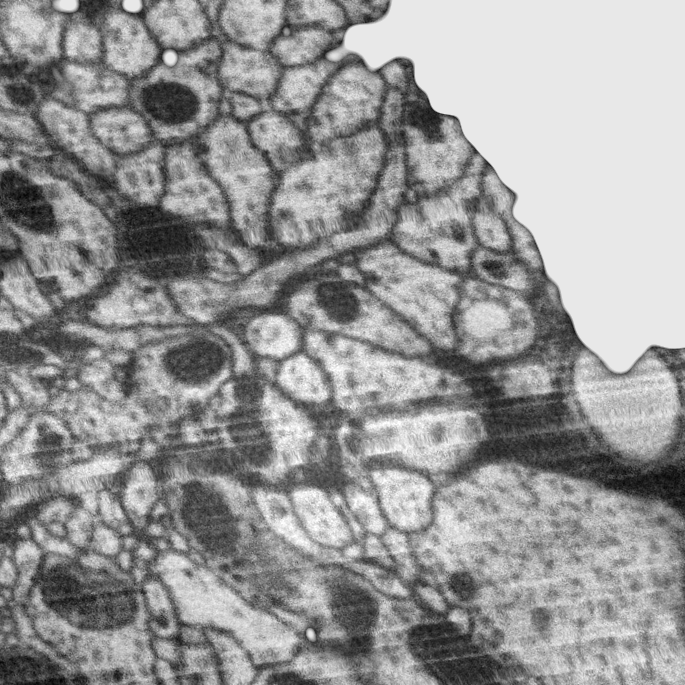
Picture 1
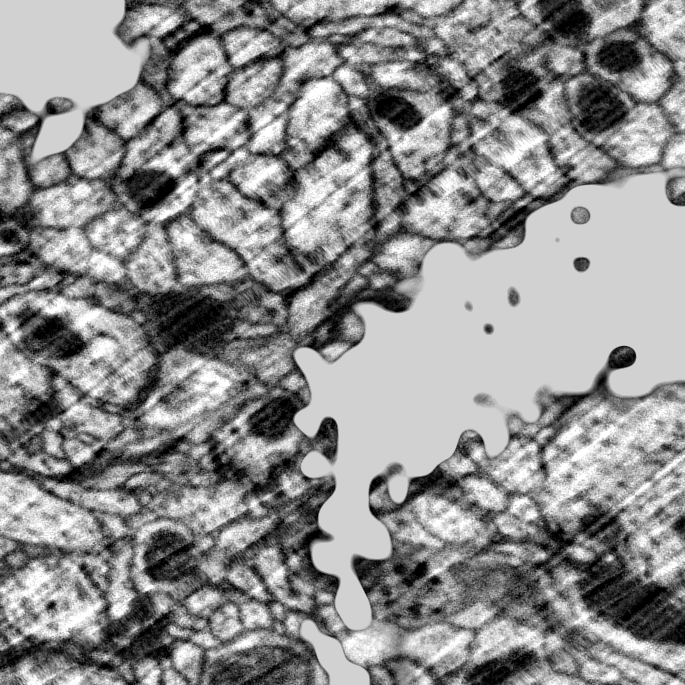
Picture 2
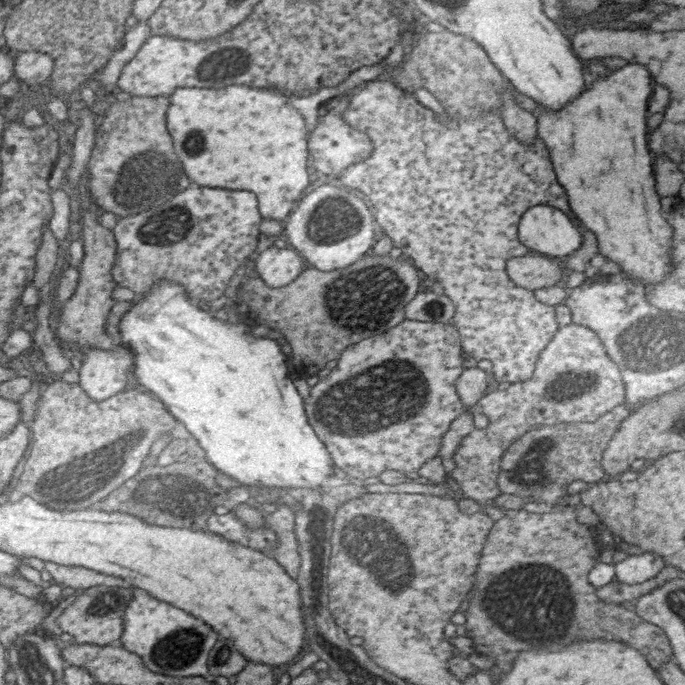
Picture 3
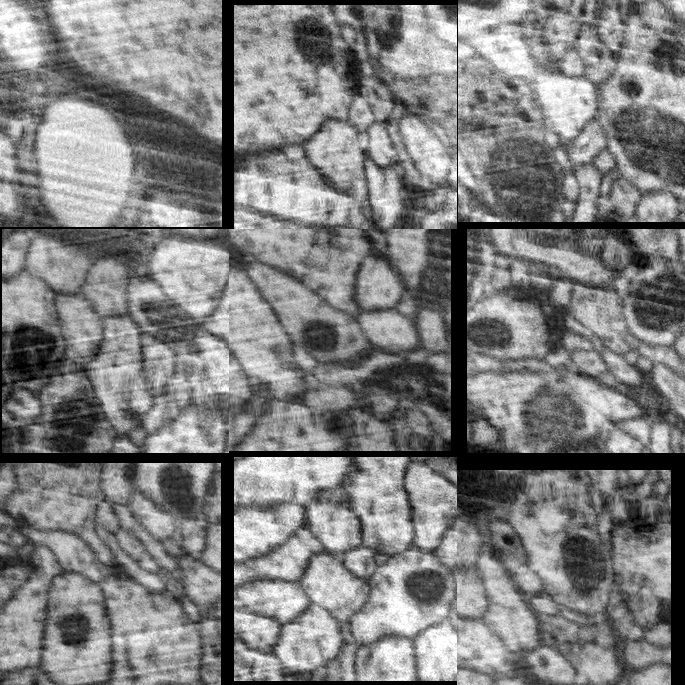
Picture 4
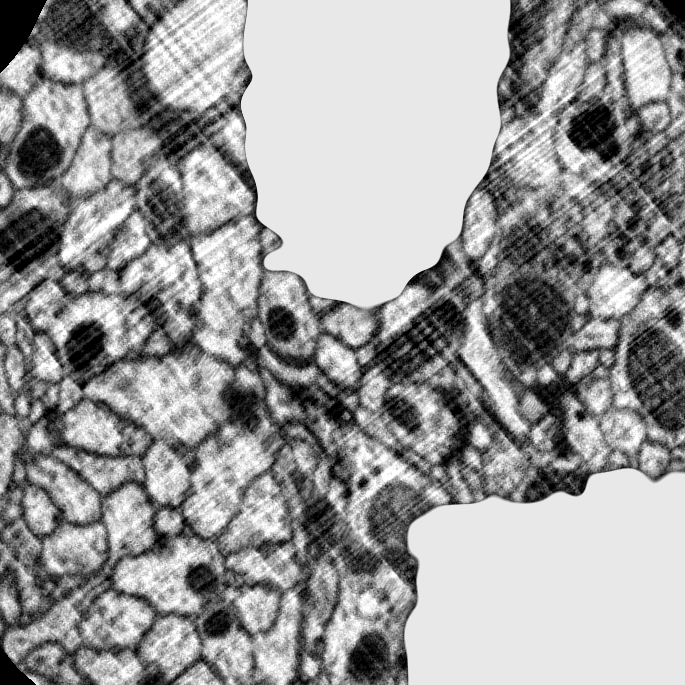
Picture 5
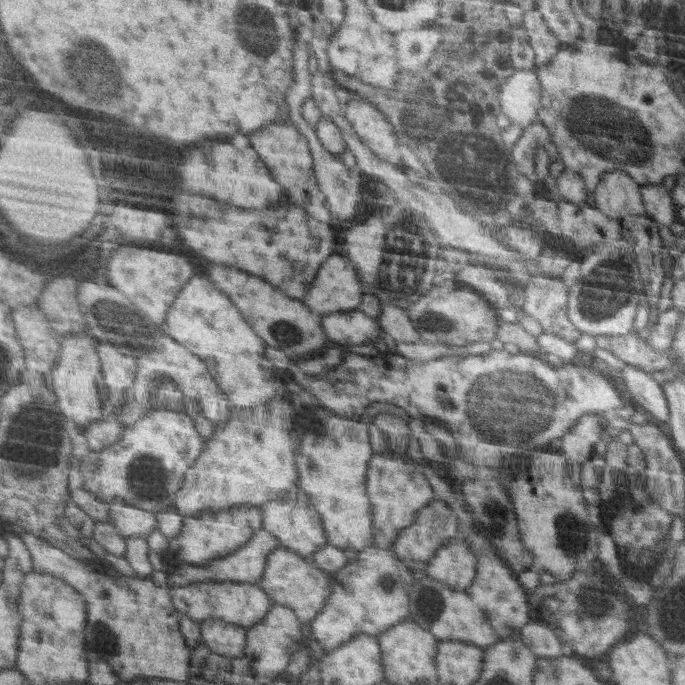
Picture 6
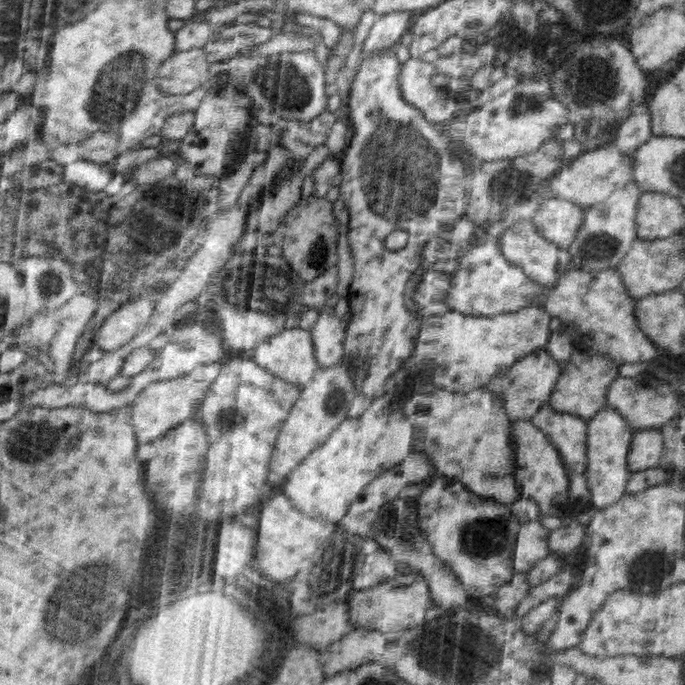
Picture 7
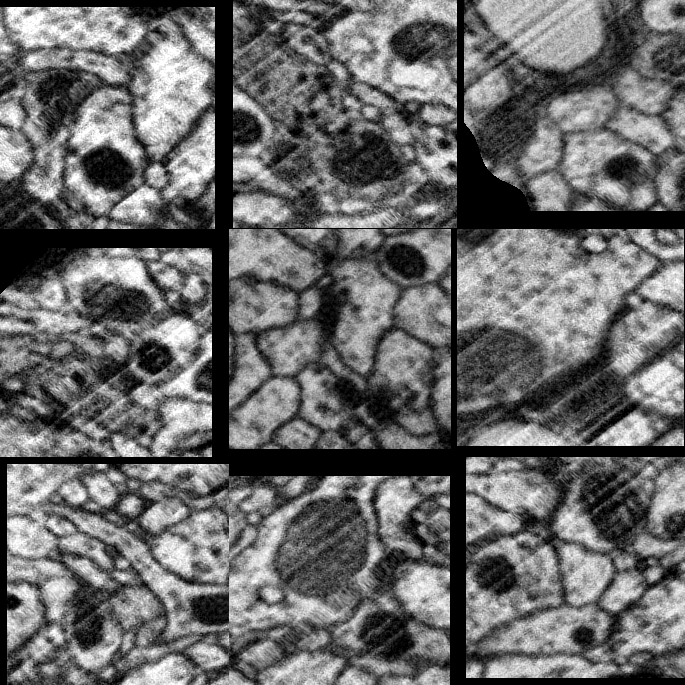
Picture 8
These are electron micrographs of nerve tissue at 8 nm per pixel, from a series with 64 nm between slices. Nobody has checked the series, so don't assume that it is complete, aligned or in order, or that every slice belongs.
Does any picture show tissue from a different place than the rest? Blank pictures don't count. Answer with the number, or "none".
3

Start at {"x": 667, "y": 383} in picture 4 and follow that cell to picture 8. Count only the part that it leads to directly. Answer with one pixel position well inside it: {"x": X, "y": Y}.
{"x": 207, "y": 656}

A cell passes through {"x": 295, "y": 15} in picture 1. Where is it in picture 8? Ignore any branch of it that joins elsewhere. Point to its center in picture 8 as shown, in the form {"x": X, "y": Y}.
{"x": 297, "y": 436}

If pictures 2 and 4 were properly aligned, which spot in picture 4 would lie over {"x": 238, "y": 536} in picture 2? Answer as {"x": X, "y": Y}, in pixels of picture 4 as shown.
{"x": 596, "y": 271}

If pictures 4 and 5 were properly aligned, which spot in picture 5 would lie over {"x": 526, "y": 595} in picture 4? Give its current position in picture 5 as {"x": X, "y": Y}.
{"x": 303, "y": 648}

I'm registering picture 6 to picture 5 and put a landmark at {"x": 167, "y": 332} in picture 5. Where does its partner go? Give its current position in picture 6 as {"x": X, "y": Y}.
{"x": 205, "y": 416}

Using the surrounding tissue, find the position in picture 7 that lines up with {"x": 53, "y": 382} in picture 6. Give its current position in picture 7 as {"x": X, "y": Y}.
{"x": 394, "y": 630}

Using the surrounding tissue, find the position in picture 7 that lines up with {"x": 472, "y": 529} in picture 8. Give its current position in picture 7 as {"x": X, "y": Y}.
{"x": 180, "y": 409}

